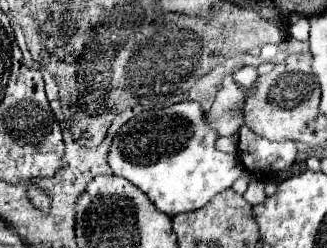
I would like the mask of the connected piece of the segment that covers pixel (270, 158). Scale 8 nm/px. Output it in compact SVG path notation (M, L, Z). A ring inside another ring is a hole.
M240 127L238 155L250 173L272 175L280 169L288 169L296 161L296 143L268 141L248 127Z

